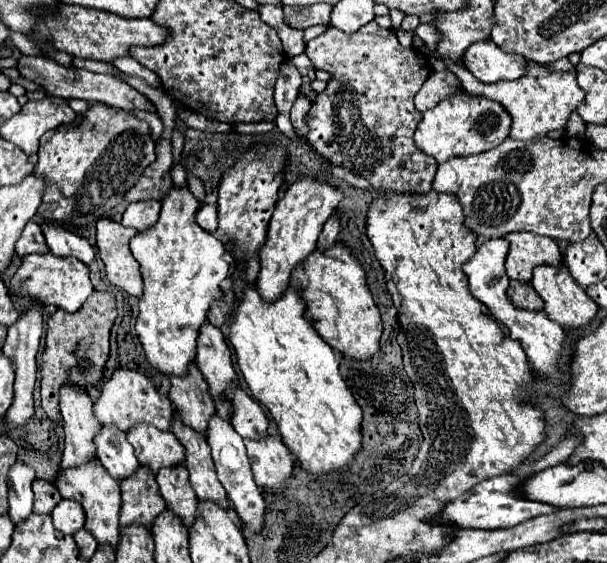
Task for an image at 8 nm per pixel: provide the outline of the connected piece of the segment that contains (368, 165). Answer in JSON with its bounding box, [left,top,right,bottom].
[305,22,437,192]

